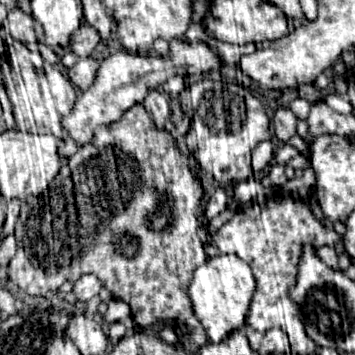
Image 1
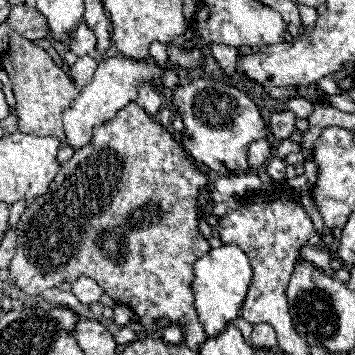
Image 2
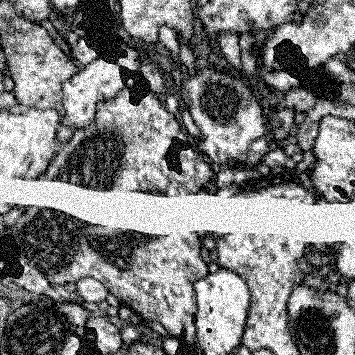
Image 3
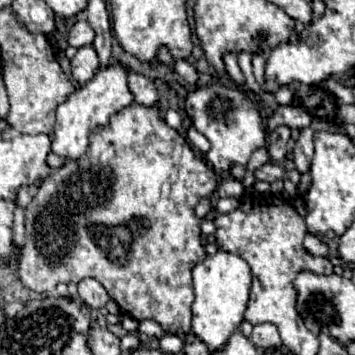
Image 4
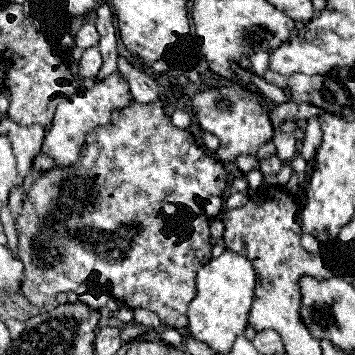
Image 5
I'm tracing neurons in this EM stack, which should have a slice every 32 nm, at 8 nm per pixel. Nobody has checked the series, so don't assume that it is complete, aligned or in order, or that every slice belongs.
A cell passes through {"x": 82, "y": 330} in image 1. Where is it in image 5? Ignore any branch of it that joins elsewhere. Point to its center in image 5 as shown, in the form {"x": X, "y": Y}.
{"x": 107, "y": 344}

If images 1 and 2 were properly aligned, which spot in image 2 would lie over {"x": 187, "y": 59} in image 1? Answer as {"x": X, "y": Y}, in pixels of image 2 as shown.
{"x": 180, "y": 59}

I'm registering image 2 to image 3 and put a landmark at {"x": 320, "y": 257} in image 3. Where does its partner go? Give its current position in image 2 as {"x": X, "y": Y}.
{"x": 321, "y": 245}

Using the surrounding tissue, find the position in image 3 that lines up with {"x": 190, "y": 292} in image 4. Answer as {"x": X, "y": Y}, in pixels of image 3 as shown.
{"x": 193, "y": 305}

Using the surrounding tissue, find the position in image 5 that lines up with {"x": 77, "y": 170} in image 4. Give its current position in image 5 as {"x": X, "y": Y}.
{"x": 71, "y": 172}

